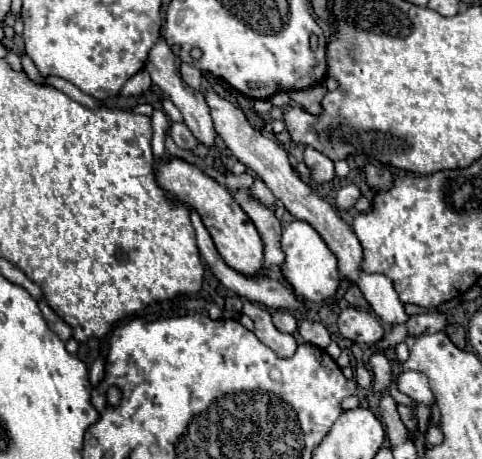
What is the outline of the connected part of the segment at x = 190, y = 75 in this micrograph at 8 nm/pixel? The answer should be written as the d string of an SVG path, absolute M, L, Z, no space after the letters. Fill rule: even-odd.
M180 65L180 75L182 79L192 87L192 89L200 89L200 71L194 65Z

